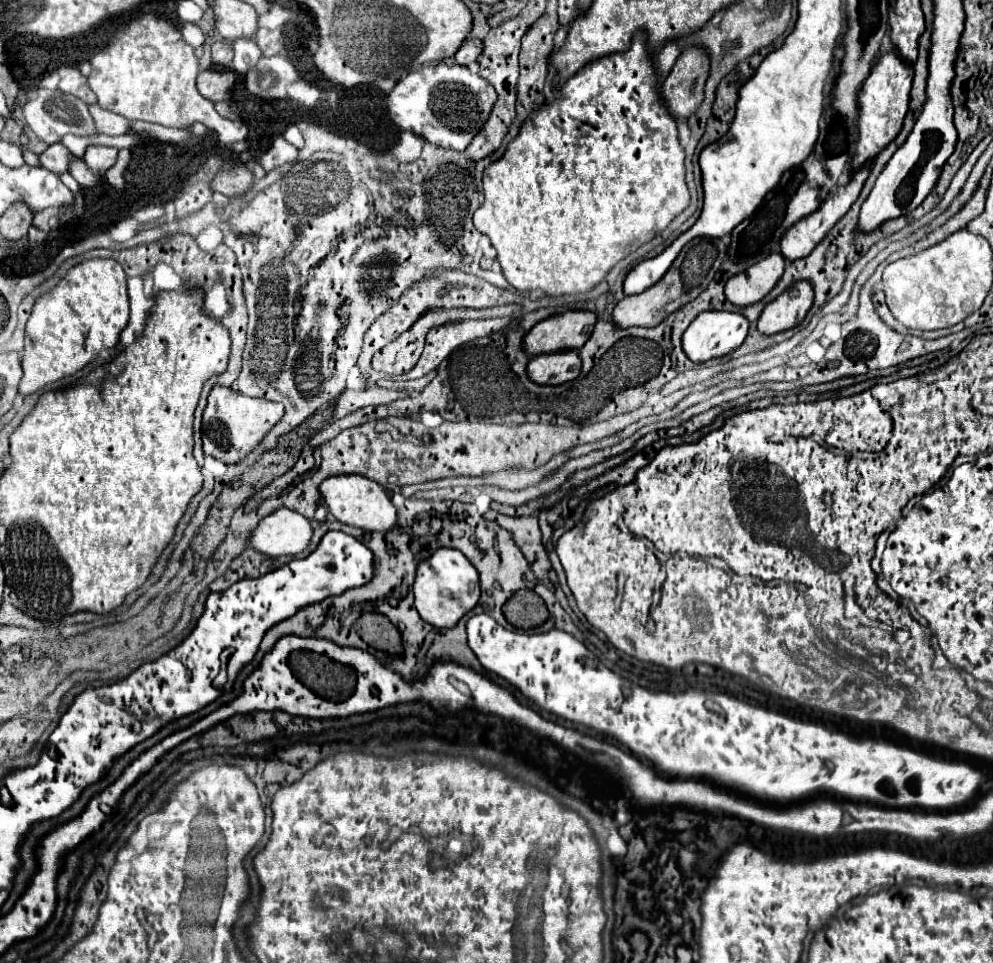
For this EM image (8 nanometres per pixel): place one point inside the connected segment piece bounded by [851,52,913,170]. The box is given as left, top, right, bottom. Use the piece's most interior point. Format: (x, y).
(884, 97)

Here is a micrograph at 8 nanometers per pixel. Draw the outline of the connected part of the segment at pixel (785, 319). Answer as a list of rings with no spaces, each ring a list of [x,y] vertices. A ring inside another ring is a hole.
[[[797,280],[797,284],[791,284],[781,296],[763,308],[757,320],[757,330],[767,336],[789,330],[805,318],[811,304],[813,286],[807,280]]]

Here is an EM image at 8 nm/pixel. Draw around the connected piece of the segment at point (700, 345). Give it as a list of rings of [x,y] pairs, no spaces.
[[[705,310],[683,334],[685,354],[701,364],[733,352],[745,340],[749,320],[739,312]]]

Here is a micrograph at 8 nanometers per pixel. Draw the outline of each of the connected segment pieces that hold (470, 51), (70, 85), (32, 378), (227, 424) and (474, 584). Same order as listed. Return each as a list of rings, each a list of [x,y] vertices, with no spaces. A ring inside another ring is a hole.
[[[467,38],[467,40],[461,44],[461,48],[457,50],[455,62],[457,62],[457,64],[463,64],[463,66],[473,64],[473,62],[479,58],[481,50],[483,50],[483,42],[481,42],[481,40],[477,40],[477,38]]]
[[[63,66],[59,68],[59,90],[65,94],[73,94],[77,98],[81,98],[87,104],[95,102],[95,94],[91,92],[91,88],[87,86],[87,78],[81,76],[81,72],[73,66]]]
[[[93,258],[73,266],[53,290],[37,298],[31,318],[27,320],[19,392],[29,396],[59,378],[75,374],[95,360],[101,350],[115,348],[127,322],[127,276],[121,264],[113,258]]]
[[[215,384],[209,394],[207,408],[203,412],[203,452],[223,460],[225,464],[235,464],[259,444],[259,440],[273,428],[275,422],[281,420],[281,416],[283,404],[261,398],[249,398],[231,388]]]
[[[439,548],[417,566],[413,584],[415,608],[421,618],[435,628],[451,628],[479,600],[479,574],[475,566],[455,548]]]

